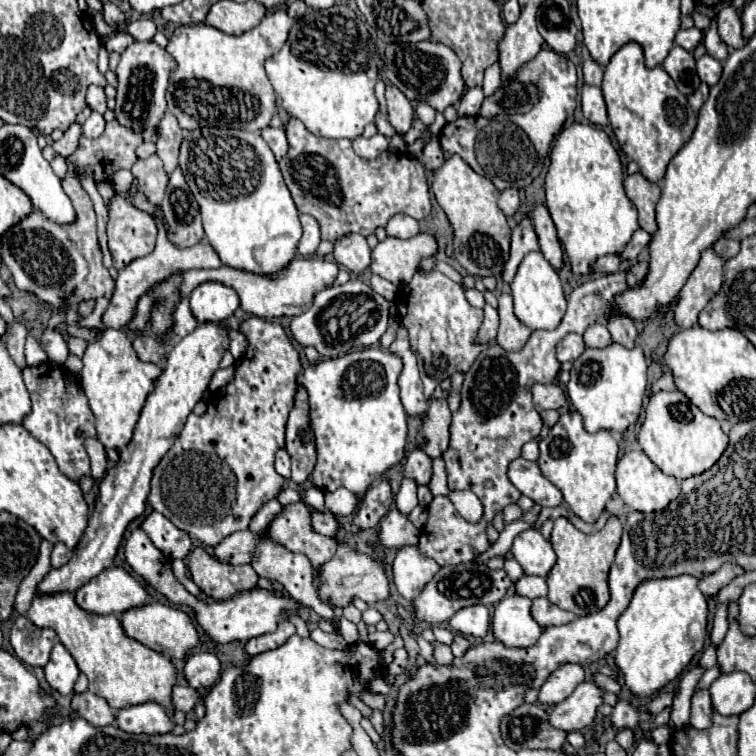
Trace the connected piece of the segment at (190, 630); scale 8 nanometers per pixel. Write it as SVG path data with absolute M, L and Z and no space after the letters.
M146 604L146 606L140 606L140 608L132 608L128 612L122 614L120 618L122 622L122 628L124 632L138 640L140 644L168 656L168 658L186 658L188 650L200 646L200 638L198 638L198 632L196 632L196 626L192 624L190 616L186 612L182 612L180 608L172 608L168 604Z

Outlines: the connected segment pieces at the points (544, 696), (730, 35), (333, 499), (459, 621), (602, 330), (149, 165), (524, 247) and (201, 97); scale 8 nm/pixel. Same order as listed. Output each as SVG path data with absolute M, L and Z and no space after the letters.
M564 664L556 672L550 674L548 682L540 688L540 704L554 706L562 700L566 700L578 684L586 680L586 672L580 664Z
M734 6L722 8L722 12L718 14L718 34L730 48L742 48L746 44L742 36L740 12Z
M338 488L336 492L326 492L324 496L326 496L326 508L334 516L350 516L350 514L354 514L358 500L346 488Z
M482 604L462 608L450 618L450 626L464 636L482 638L490 630L490 610Z
M596 322L596 324L586 328L584 342L586 342L588 348L604 348L612 342L612 338L608 336L608 328L602 322Z
M152 154L146 160L138 160L130 172L138 182L138 188L148 196L152 204L158 206L168 184L168 174L162 168L162 160L156 154Z
M526 214L520 224L512 230L512 250L510 250L510 260L506 262L506 268L504 268L504 274L502 274L502 280L504 282L512 282L516 270L518 270L518 264L522 262L522 258L530 252L530 250L538 250L538 236L534 232L534 226L532 226L532 220L530 216Z
M276 10L266 14L256 28L242 36L224 34L204 22L178 26L166 46L166 52L172 54L176 62L176 70L168 80L166 100L168 112L176 116L180 128L194 130L202 126L220 126L250 132L266 128L276 114L276 96L264 72L264 60L280 52L294 24L296 18L288 16L284 10Z

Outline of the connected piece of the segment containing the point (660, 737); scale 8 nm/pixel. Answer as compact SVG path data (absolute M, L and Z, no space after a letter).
M660 726L660 728L650 730L650 732L644 732L644 734L650 734L656 744L668 744L668 740L672 736L672 730L670 730L670 726Z

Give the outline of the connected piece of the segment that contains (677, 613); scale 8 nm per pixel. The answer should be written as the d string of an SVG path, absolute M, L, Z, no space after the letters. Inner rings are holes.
M680 574L672 578L644 580L632 596L630 606L618 618L620 642L614 650L616 666L626 686L636 696L652 696L676 680L708 638L708 600L698 588L698 578Z

